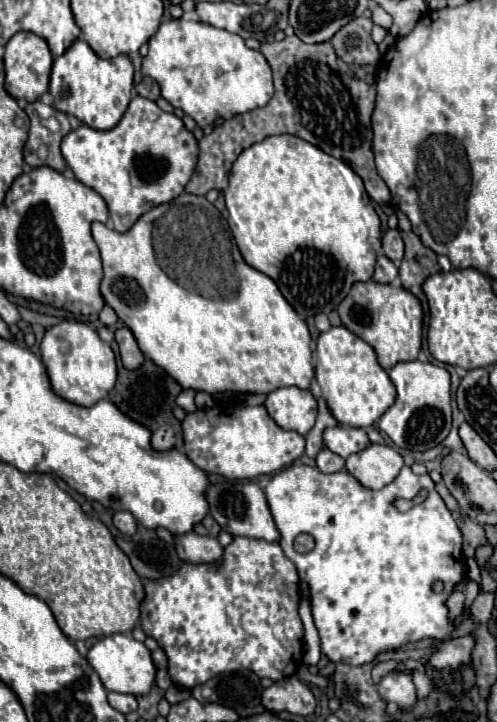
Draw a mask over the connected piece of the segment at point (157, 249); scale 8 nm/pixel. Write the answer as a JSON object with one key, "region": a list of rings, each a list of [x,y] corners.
{"region":[[[180,194],[176,200],[156,206],[142,214],[138,222],[124,234],[110,230],[106,224],[94,222],[92,224],[92,236],[100,248],[102,256],[102,266],[104,266],[104,278],[102,278],[102,296],[106,304],[110,304],[118,318],[134,332],[138,346],[142,348],[144,356],[150,358],[158,368],[162,368],[170,378],[174,378],[184,390],[196,390],[196,392],[208,392],[208,394],[218,394],[218,392],[242,392],[242,394],[270,394],[276,388],[282,386],[296,386],[300,390],[308,390],[314,378],[314,366],[312,366],[312,348],[310,348],[310,330],[302,318],[290,308],[286,298],[278,292],[278,286],[274,280],[270,280],[266,274],[254,270],[254,268],[238,268],[234,256],[232,256],[232,232],[224,216],[216,210],[214,204],[210,204],[204,196],[194,196],[194,194]]]}

